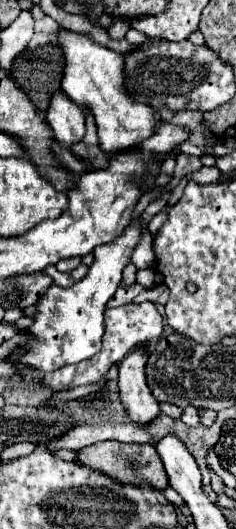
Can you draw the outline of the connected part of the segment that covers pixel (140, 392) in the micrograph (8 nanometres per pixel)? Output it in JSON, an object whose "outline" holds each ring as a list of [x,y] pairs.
{"outline":[[[134,346],[124,360],[120,362],[120,376],[118,376],[118,390],[126,412],[134,422],[146,424],[160,414],[158,400],[146,386],[146,362],[150,356],[148,346]]]}

